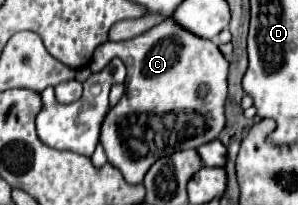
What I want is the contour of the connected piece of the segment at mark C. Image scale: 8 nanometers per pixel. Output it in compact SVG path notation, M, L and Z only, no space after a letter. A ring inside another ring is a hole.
M171 18L163 24L147 30L145 34L123 40L123 42L105 42L105 54L127 54L127 78L125 94L117 106L109 108L101 124L99 142L107 154L107 162L117 168L127 184L141 184L147 170L163 156L169 156L179 150L197 148L207 140L215 140L225 124L225 98L227 98L227 60L213 42L199 40L191 32L183 32ZM167 120L173 120L173 126L165 126Z

